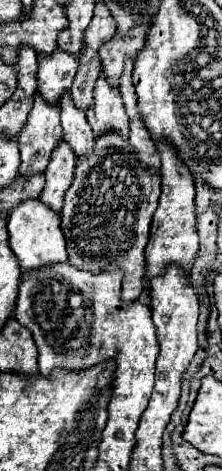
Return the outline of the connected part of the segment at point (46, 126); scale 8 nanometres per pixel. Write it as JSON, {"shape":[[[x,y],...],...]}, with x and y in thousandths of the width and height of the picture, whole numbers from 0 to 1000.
{"shape":[[[180,200],[153,204],[153,229],[126,246],[126,259],[81,289],[90,314],[90,369],[153,374],[189,369],[225,344],[234,323],[279,301],[270,268],[270,229],[207,221]]]}

